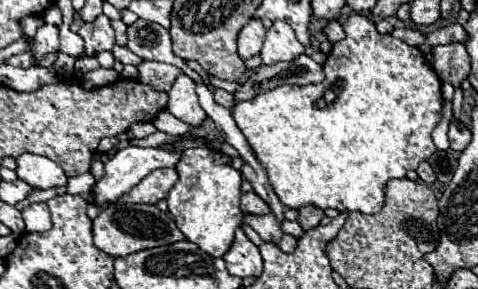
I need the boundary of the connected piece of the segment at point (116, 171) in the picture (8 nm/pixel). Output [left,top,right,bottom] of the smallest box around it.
[94,146,182,204]

